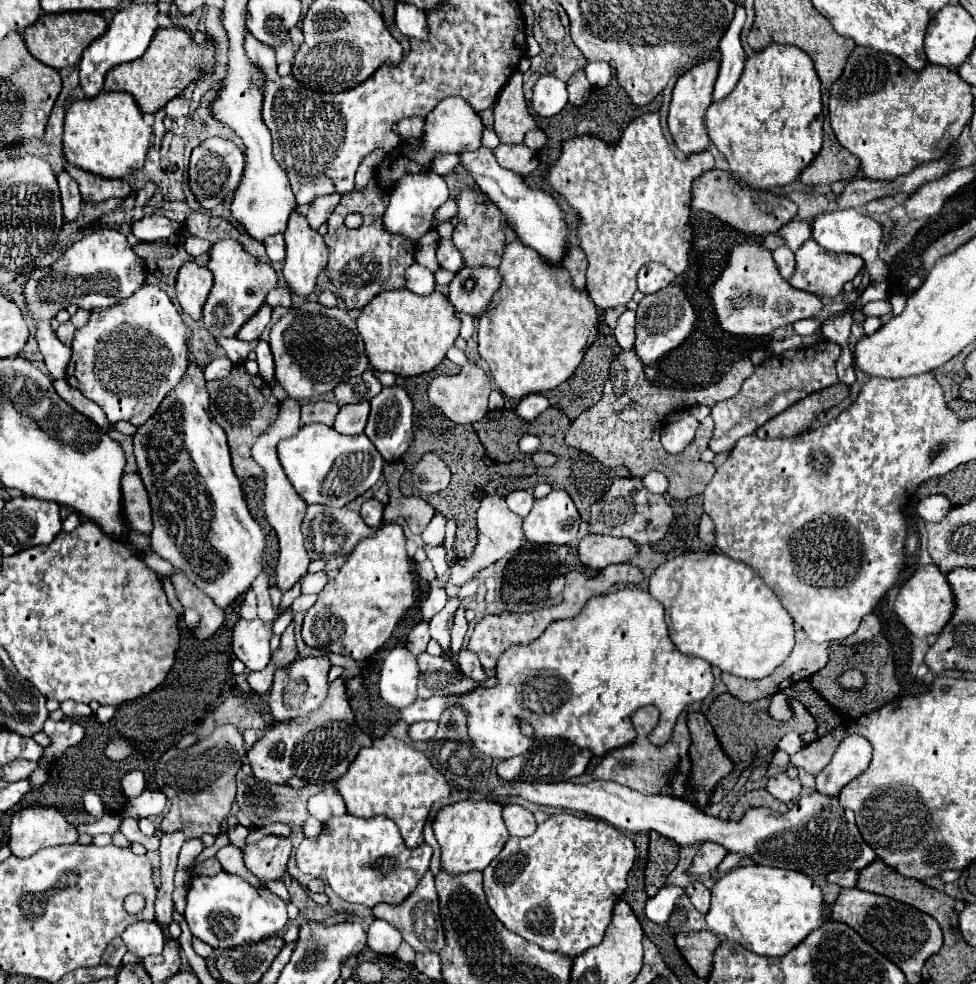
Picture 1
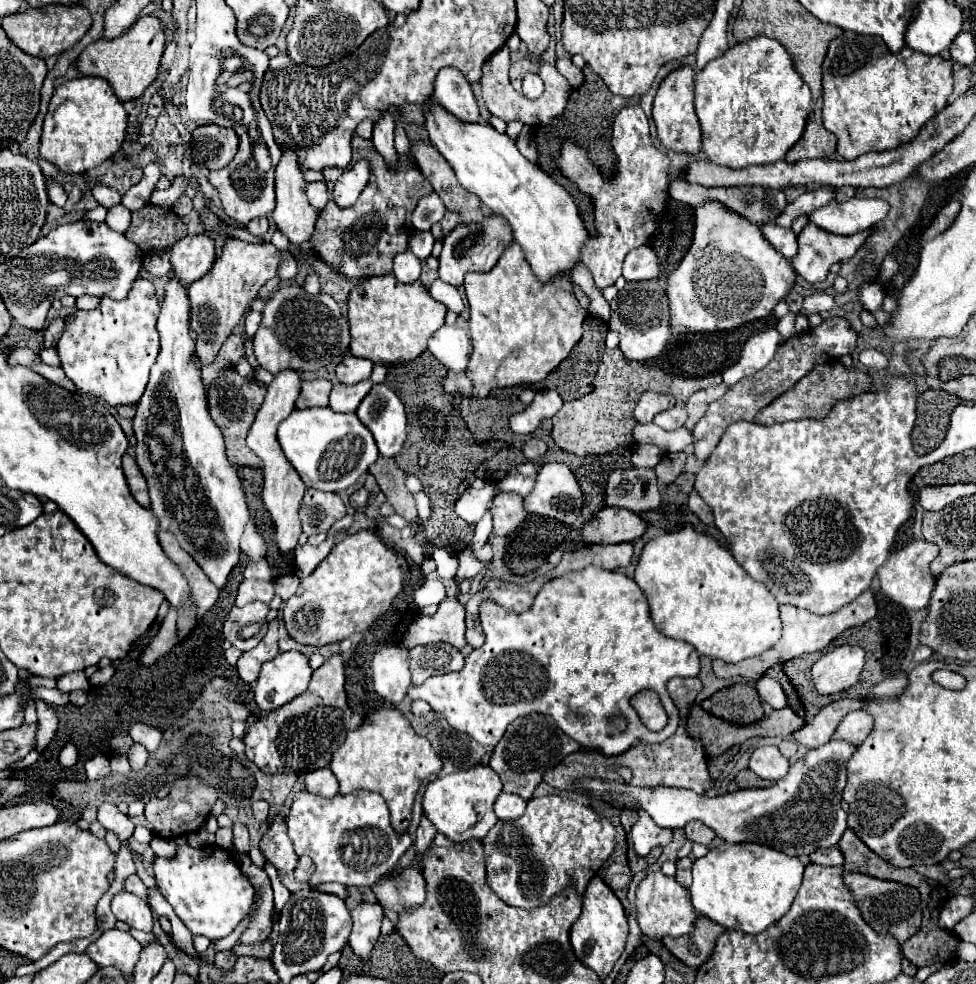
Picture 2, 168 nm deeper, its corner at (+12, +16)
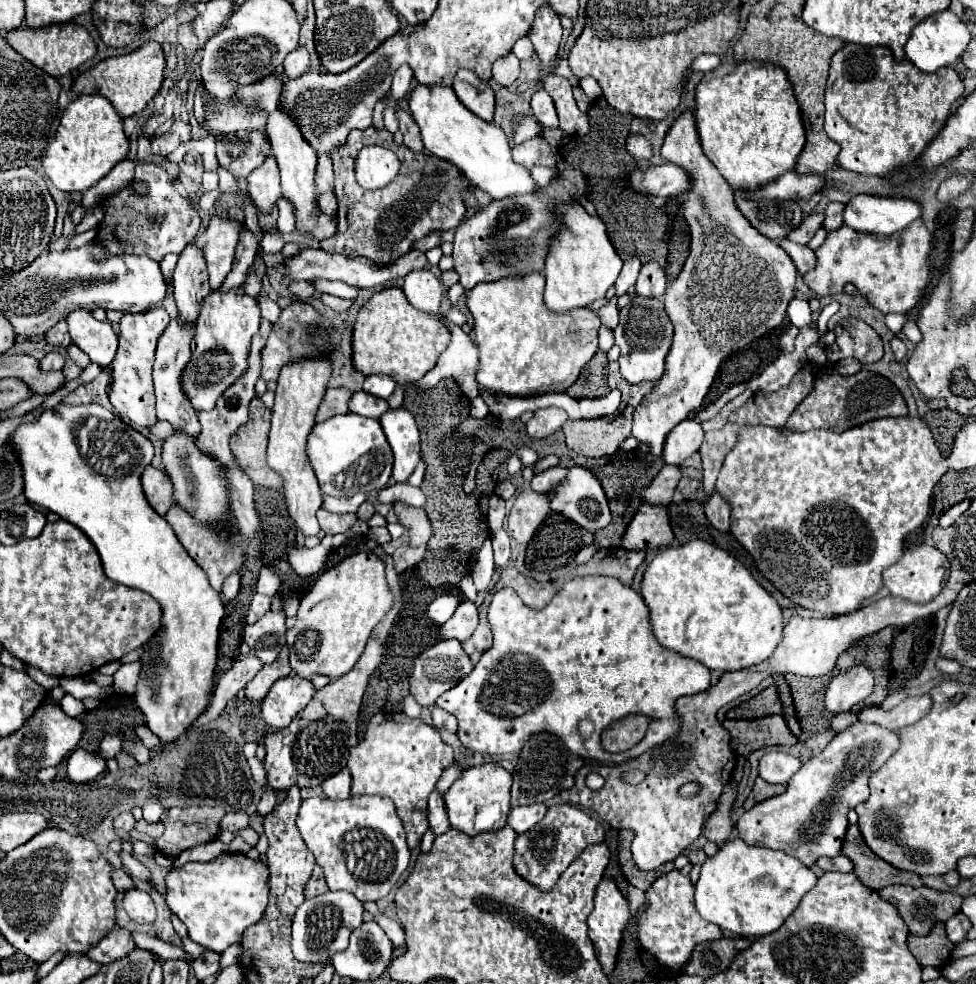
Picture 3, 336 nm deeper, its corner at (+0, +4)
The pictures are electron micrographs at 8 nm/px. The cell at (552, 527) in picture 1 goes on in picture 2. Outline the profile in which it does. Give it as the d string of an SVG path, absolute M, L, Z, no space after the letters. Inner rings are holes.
M556 462L540 466L536 484L524 498L524 510L574 524L582 510L582 492L570 468Z

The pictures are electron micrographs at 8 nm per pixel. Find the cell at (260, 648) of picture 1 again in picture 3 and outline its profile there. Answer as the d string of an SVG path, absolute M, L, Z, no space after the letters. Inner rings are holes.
M266 612L262 620L244 628L244 642L248 642L252 654L256 654L264 664L272 664L286 644L286 614L284 612Z

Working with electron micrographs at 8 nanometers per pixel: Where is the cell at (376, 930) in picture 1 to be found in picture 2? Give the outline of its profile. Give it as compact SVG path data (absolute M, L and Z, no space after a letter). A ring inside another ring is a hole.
M360 902L352 910L354 928L352 928L352 934L350 934L348 942L354 950L354 954L358 954L364 962L368 962L370 950L380 936L382 918L384 918L384 910L376 902L372 902L372 904L370 902Z

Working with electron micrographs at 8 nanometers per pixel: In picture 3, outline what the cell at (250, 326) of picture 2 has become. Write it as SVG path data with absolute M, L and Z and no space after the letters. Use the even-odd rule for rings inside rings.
M256 296L256 300L258 300L260 312L262 312L262 318L266 318L274 324L274 320L280 316L280 306L274 300L266 298L266 296Z

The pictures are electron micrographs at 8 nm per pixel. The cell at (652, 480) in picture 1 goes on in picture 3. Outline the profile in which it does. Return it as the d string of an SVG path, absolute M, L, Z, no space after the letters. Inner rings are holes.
M694 420L680 422L666 438L662 460L666 464L682 464L690 454L698 452L704 440L704 430Z

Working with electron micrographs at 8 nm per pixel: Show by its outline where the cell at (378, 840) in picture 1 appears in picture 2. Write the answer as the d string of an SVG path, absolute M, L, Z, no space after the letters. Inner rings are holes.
M306 790L294 796L286 818L288 836L296 856L310 856L316 872L310 886L322 882L340 882L344 886L372 886L382 876L390 874L404 852L414 844L410 834L398 834L390 826L390 812L380 794L356 792L348 796L320 798Z

